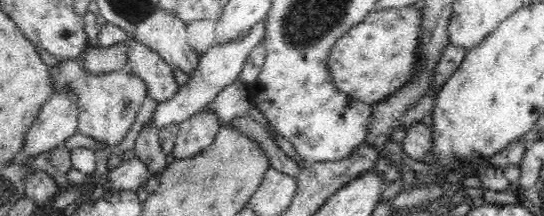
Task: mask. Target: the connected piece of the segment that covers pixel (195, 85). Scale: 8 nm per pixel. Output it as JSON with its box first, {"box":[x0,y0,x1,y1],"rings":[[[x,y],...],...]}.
{"box":[151,16,267,130],"rings":[[[267,16],[258,24],[255,24],[242,38],[235,38],[222,44],[216,43],[213,47],[210,47],[205,55],[200,57],[197,71],[189,77],[186,85],[177,89],[173,99],[167,99],[167,101],[157,105],[151,117],[151,120],[153,120],[151,124],[159,130],[169,124],[180,124],[209,105],[225,87],[240,79],[249,52],[261,42],[265,31],[267,31],[266,19]]]}

